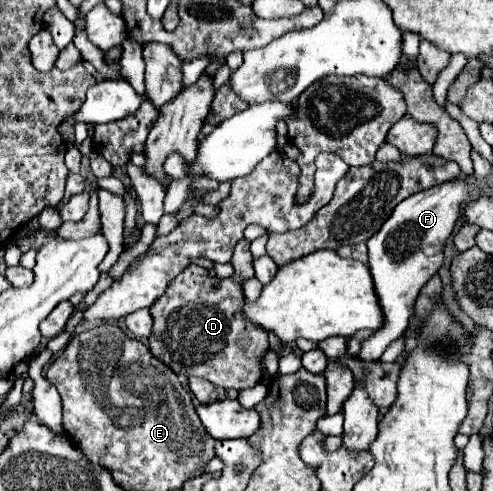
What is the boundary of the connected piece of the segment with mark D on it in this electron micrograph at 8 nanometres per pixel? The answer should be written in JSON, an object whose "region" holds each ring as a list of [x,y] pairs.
{"region":[[[240,240],[234,248],[232,266],[234,274],[230,278],[208,278],[206,270],[202,266],[186,266],[174,280],[170,280],[166,292],[150,306],[150,314],[154,318],[154,328],[148,338],[150,352],[160,358],[172,372],[182,374],[186,378],[198,376],[208,382],[212,382],[218,388],[234,388],[244,390],[252,388],[256,382],[262,380],[260,374],[260,354],[268,348],[268,334],[266,330],[256,324],[252,324],[248,318],[244,318],[242,306],[244,306],[244,282],[248,278],[254,278],[254,266],[252,266],[252,252],[250,242]]]}

